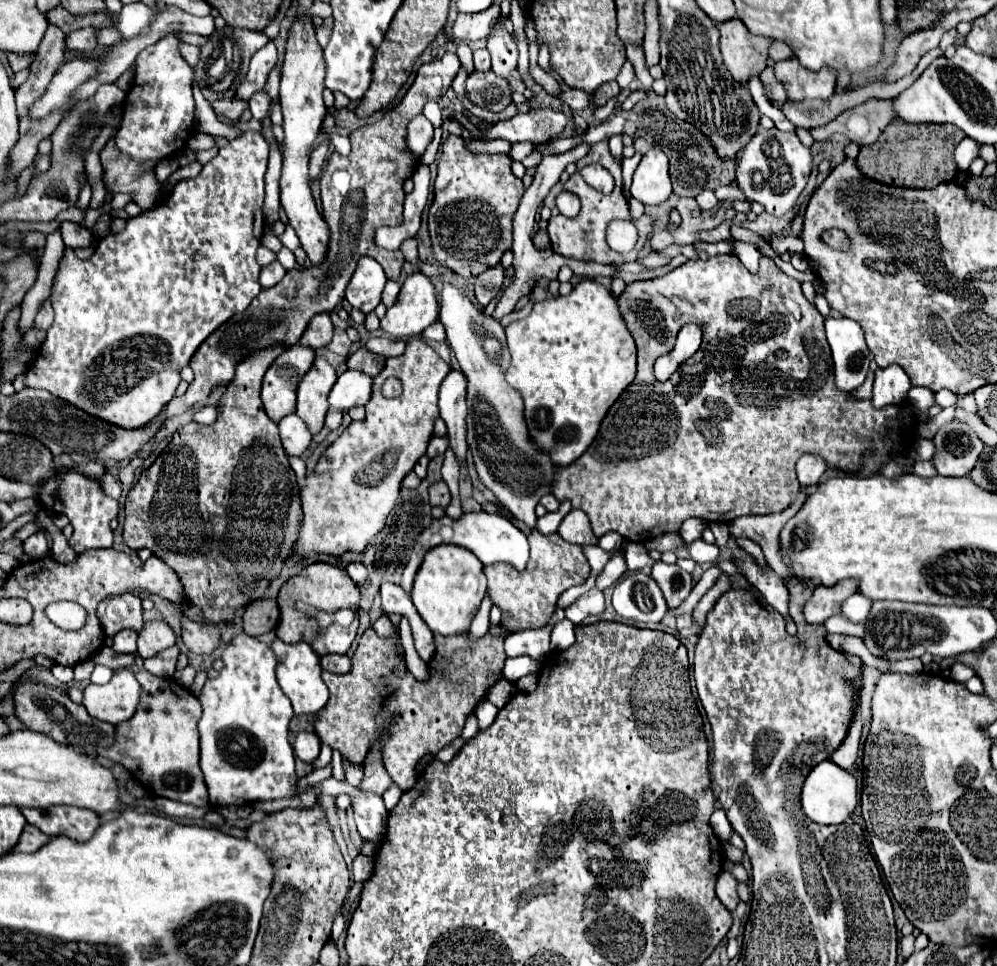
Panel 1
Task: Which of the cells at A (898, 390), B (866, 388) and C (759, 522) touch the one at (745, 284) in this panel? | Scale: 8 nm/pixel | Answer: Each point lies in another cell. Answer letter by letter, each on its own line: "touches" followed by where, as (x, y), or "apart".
A: touches (887, 405)
B: touches (860, 398)
C: touches (767, 514)

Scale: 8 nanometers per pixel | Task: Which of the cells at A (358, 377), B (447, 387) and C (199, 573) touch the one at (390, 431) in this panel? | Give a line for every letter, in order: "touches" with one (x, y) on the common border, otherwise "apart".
A: touches (371, 391)
B: touches (438, 392)
C: touches (302, 518)

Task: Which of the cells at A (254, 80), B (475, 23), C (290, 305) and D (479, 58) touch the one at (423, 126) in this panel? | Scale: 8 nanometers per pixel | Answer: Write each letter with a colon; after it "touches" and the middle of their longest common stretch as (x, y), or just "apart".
A: apart
B: apart
C: touches (406, 136)
D: apart

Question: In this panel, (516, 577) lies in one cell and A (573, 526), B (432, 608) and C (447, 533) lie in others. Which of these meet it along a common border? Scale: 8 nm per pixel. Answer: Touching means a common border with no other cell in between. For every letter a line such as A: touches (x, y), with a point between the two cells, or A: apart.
A: touches (568, 541)
B: touches (486, 578)
C: touches (511, 563)

